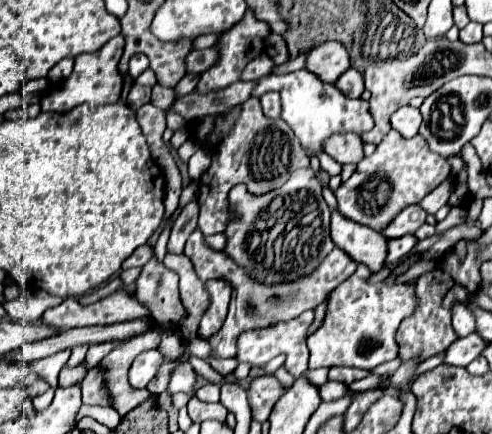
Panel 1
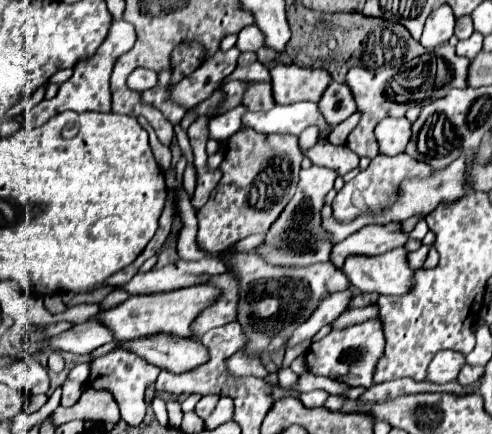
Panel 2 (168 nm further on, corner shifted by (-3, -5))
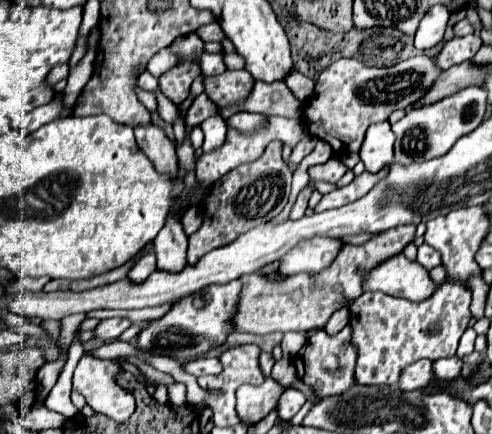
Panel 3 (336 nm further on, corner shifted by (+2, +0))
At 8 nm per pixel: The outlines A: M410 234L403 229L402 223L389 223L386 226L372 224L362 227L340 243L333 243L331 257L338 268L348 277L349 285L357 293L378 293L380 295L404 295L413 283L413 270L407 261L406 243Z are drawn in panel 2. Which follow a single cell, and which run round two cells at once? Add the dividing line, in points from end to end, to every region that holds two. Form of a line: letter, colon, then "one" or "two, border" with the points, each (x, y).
A: two, border (404, 248), (396, 247), (383, 254), (375, 255), (350, 254), (343, 261), (342, 268)

